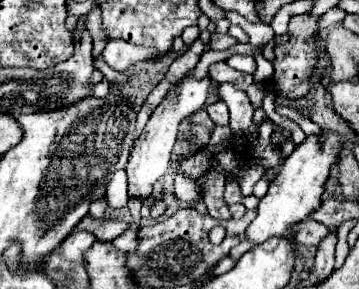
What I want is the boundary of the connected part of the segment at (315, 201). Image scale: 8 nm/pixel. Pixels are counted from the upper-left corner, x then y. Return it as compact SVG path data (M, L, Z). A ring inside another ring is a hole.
M336 133L306 137L306 141L292 151L276 179L270 183L268 193L260 199L256 219L246 229L246 241L250 241L252 247L262 245L270 237L284 237L294 243L294 225L310 219L310 215L320 207L320 197L324 193L330 165L336 161L340 151L342 139Z

